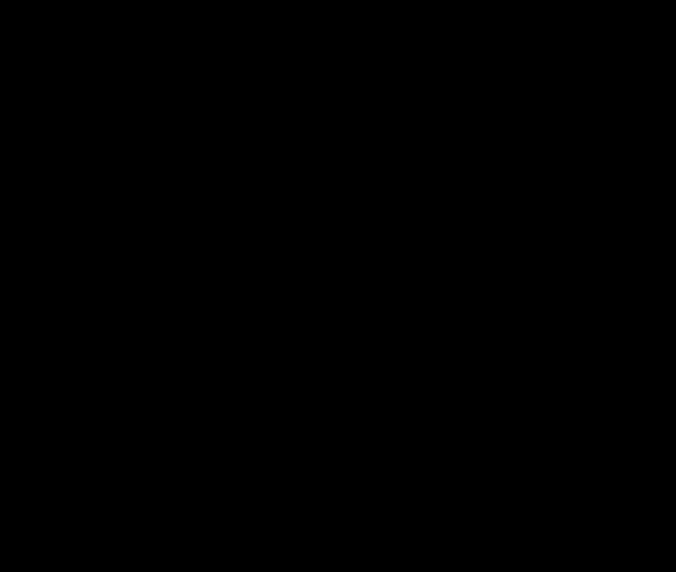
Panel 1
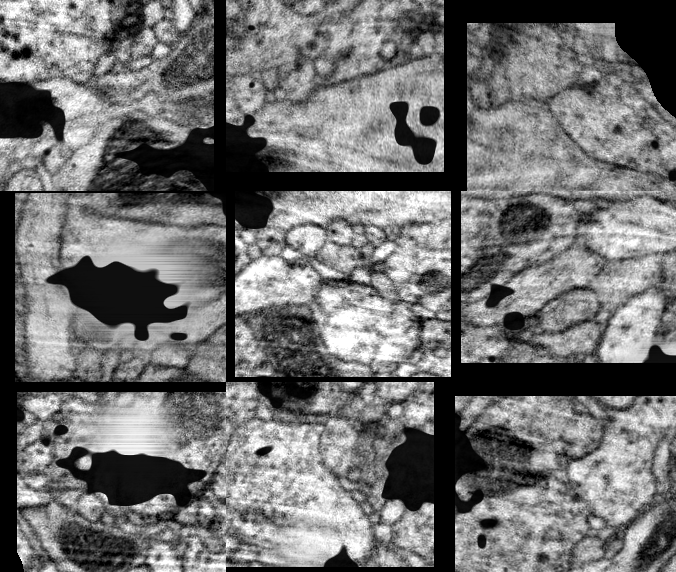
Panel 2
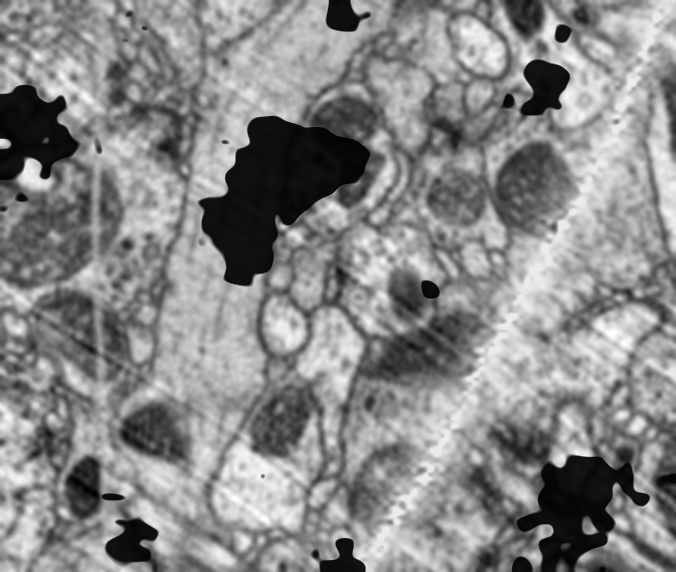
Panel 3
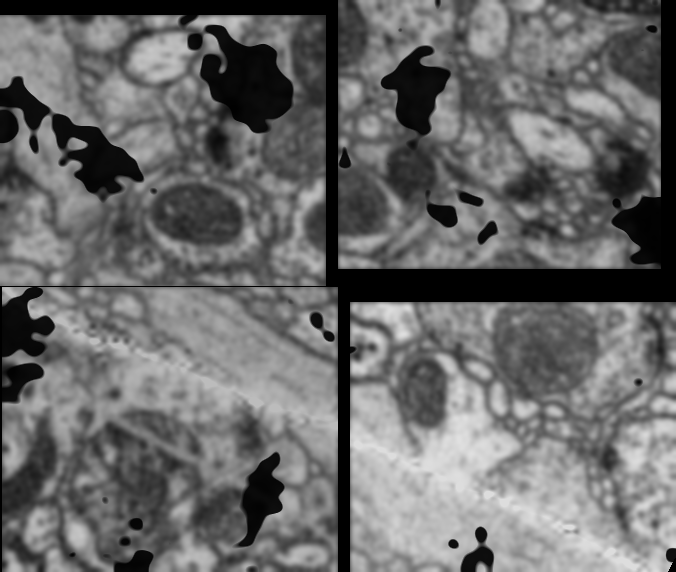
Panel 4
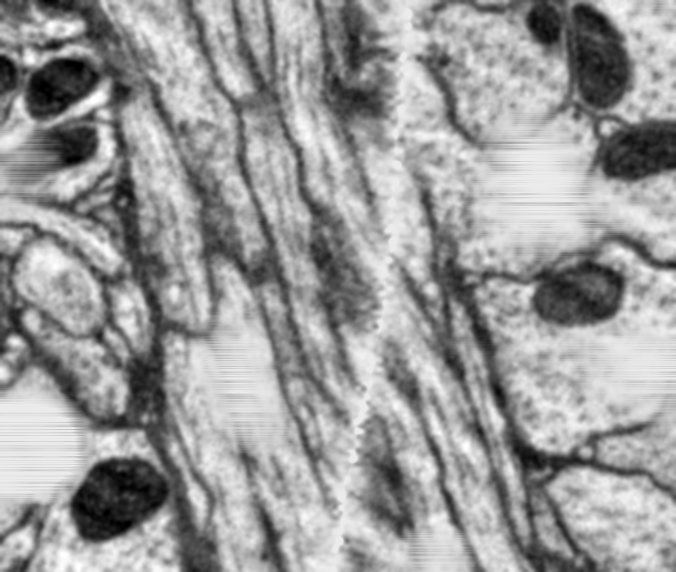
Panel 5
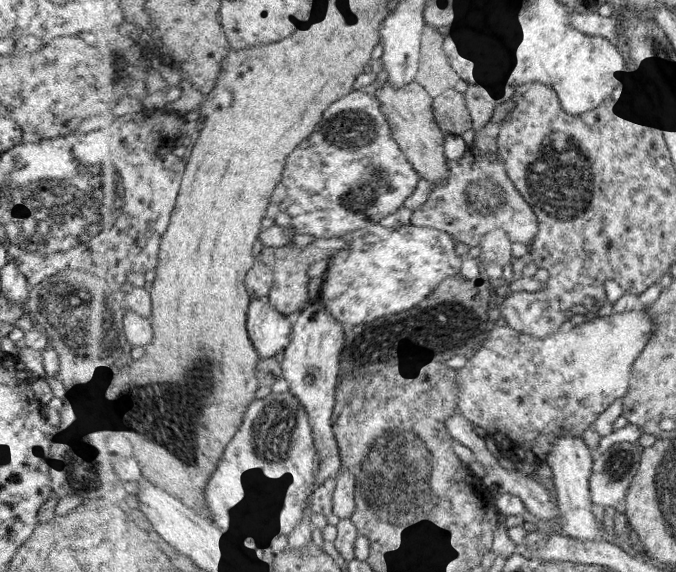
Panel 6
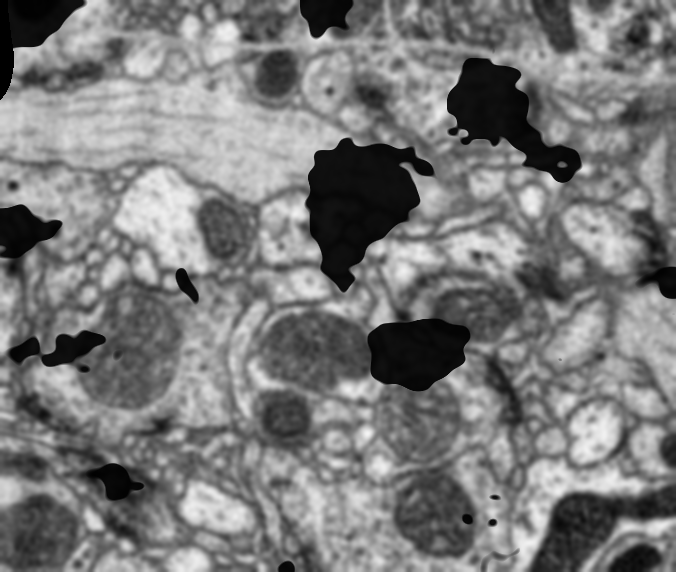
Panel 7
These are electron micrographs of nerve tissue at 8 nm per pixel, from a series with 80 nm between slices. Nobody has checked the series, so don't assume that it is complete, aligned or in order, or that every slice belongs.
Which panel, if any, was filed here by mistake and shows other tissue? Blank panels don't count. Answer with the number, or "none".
5

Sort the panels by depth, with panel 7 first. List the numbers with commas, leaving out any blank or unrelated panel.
7, 4, 3, 6, 2

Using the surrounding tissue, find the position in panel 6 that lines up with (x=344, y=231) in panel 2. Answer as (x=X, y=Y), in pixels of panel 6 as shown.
(x=252, y=278)

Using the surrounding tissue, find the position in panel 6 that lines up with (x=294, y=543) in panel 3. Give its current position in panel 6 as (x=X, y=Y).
(x=303, y=546)

